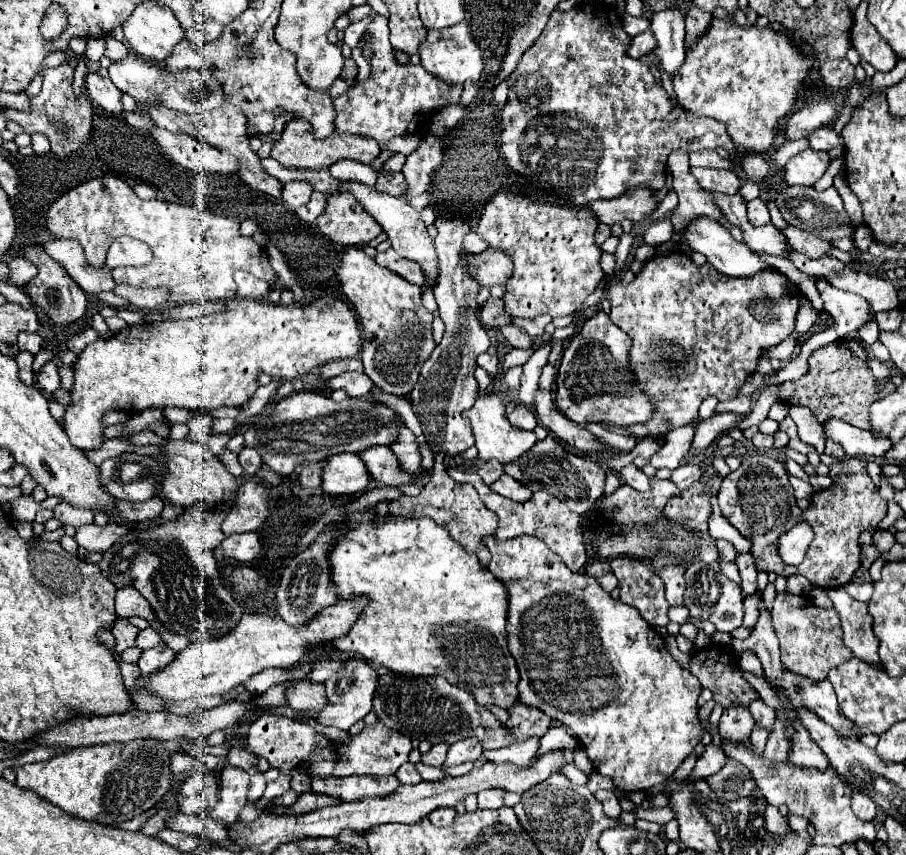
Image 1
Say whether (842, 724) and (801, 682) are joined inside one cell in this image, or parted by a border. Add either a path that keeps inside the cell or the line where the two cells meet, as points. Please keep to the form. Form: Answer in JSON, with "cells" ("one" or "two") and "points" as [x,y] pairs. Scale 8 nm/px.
{"cells":"one","points":[[834,711]]}

